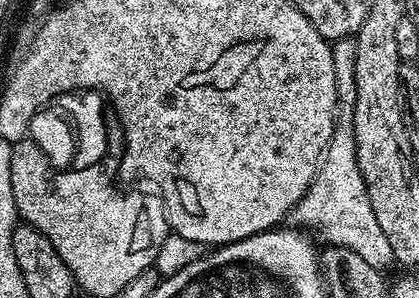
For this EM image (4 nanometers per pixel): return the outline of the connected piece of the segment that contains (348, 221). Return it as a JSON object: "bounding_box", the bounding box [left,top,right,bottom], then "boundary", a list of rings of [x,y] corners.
{"bounding_box":[288,37,395,271],"boundary":[[[356,37],[339,38],[330,47],[332,69],[336,75],[336,108],[334,127],[326,153],[318,164],[314,183],[306,189],[288,218],[295,227],[307,231],[322,230],[326,242],[336,246],[347,246],[356,256],[368,260],[376,269],[385,271],[386,266],[395,265],[392,244],[380,229],[376,212],[372,212],[372,200],[368,200],[368,188],[364,176],[360,176],[360,164],[356,164]]]}

